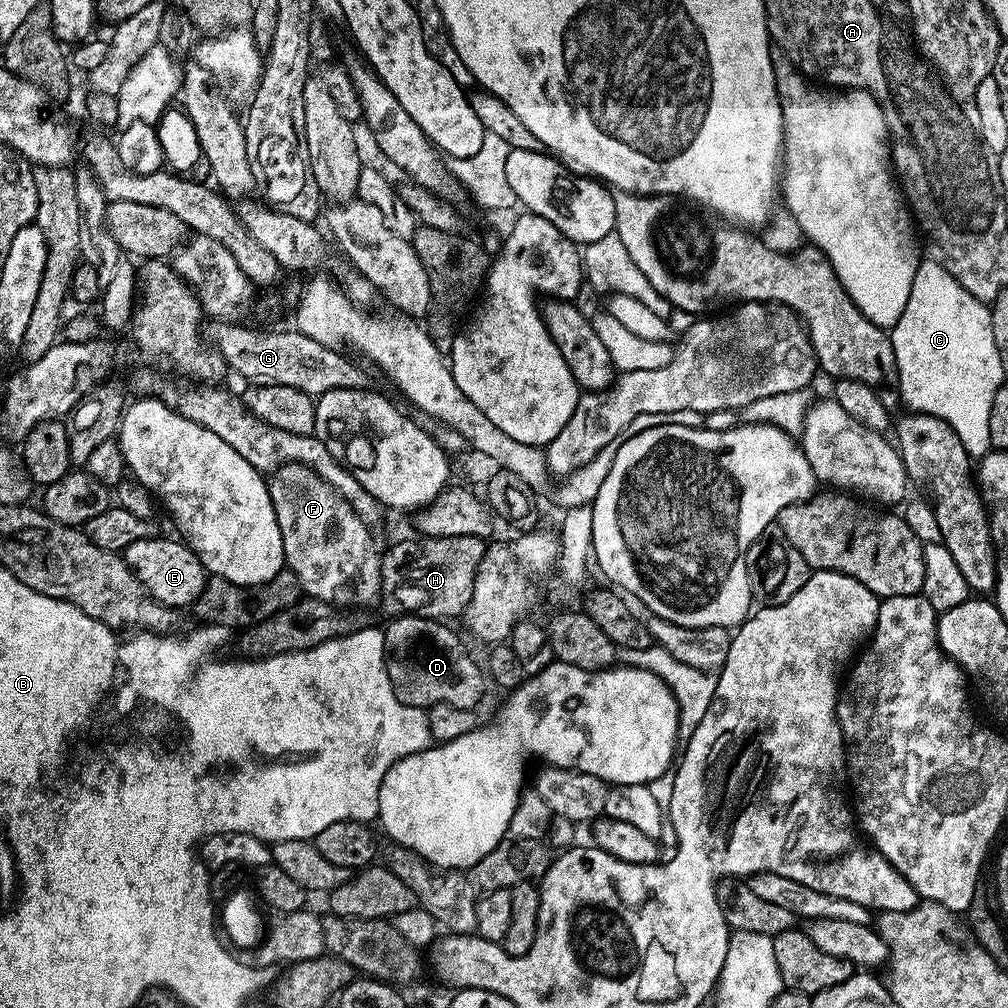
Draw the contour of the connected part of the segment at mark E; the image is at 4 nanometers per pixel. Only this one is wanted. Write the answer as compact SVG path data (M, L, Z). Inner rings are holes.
M139 540L134 546L127 548L124 553L124 561L130 566L130 570L142 582L142 586L158 602L162 602L167 608L187 609L202 594L206 573L202 562L192 553L187 544L176 540Z

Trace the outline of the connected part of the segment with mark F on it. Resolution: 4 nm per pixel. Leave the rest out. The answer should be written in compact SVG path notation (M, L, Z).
M284 464L271 473L266 480L268 493L270 494L270 502L274 504L274 514L278 518L278 530L282 530L282 546L284 547L284 563L287 571L292 572L298 578L300 583L301 593L305 597L314 600L325 600L327 604L336 605L340 610L352 610L348 608L364 608L367 604L375 605L380 599L380 561L381 553L376 553L376 548L372 545L372 536L369 525L365 524L364 520L355 510L352 505L334 490L334 486L330 486L317 472L305 466L305 464Z

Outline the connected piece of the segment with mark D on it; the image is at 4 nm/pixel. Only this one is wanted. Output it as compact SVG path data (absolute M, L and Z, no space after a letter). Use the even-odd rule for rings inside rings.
M401 614L395 618L387 621L388 625L383 625L382 631L384 634L384 661L386 662L386 670L390 674L390 682L394 686L394 694L398 694L398 698L404 704L409 704L415 708L429 709L439 704L445 704L446 706L458 706L459 708L471 708L477 707L476 703L484 696L484 684L486 685L486 672L483 667L480 668L476 665L476 660L470 653L464 649L464 644L447 628L447 623L441 622L436 618L429 618L424 614Z

